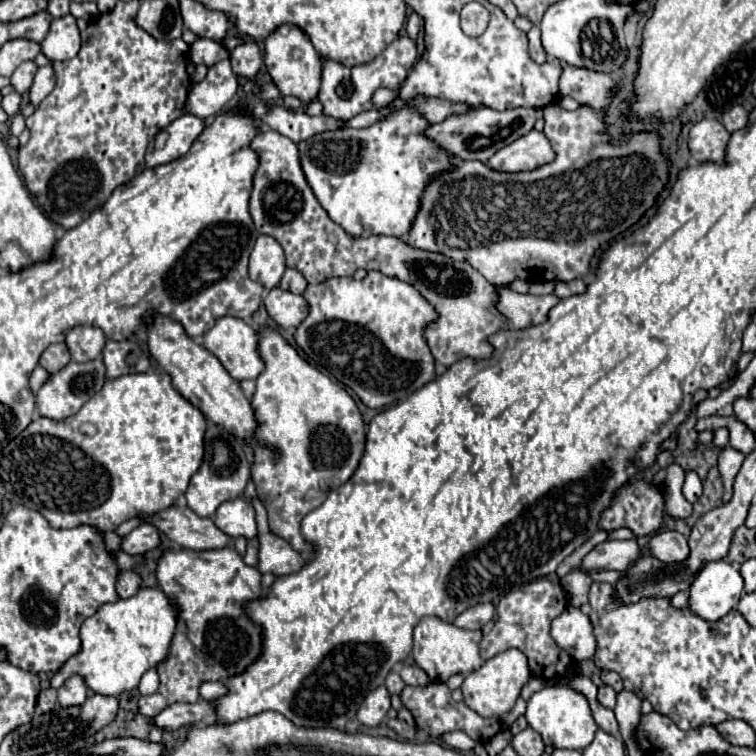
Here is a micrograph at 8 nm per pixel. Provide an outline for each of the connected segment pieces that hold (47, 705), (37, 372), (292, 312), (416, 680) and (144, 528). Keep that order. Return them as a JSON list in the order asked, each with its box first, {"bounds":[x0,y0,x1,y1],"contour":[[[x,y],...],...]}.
[{"bounds":[36,689,56,715],"contour":[[[46,689],[46,691],[40,691],[38,695],[38,701],[36,701],[36,713],[42,715],[42,713],[48,713],[52,711],[56,705],[56,689]]]},{"bounds":[30,365,50,393],"contour":[[[38,365],[38,367],[32,371],[32,375],[30,375],[30,389],[32,389],[32,393],[38,393],[38,389],[44,385],[44,381],[46,381],[48,377],[50,377],[48,371]]]},{"bounds":[264,287,308,329],"contour":[[[274,287],[274,289],[268,291],[268,295],[264,299],[264,305],[266,305],[268,315],[278,325],[282,325],[284,329],[286,327],[298,327],[308,315],[306,299],[302,295],[284,291],[280,287]]]},{"bounds":[400,665,430,685],"contour":[[[402,665],[400,667],[400,677],[404,679],[406,685],[426,685],[430,683],[428,675],[418,667],[418,665]]]},{"bounds":[122,523,160,555],"contour":[[[150,523],[136,527],[122,541],[122,549],[130,555],[146,553],[150,549],[156,549],[158,545],[160,545],[160,531],[156,529],[156,525],[150,525]]]}]

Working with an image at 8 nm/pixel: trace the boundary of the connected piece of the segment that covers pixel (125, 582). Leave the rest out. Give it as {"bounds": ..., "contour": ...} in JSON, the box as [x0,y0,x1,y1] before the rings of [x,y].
{"bounds":[116,571,142,599],"contour":[[[122,571],[118,581],[116,581],[116,591],[122,599],[132,597],[142,585],[142,577],[136,571]]]}

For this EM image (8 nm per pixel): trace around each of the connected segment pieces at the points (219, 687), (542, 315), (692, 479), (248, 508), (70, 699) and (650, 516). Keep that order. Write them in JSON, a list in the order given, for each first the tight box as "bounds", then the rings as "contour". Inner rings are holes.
[{"bounds":[200,681,226,701],"contour":[[[216,681],[216,683],[202,683],[200,685],[200,697],[206,699],[206,701],[214,701],[218,697],[224,697],[226,695],[226,685],[222,681]]]},{"bounds":[496,287,558,329],"contour":[[[496,287],[496,309],[506,317],[506,323],[514,329],[526,329],[546,321],[546,313],[558,303],[556,295],[520,295],[508,287]]]},{"bounds":[682,471,702,503],"contour":[[[694,471],[686,473],[686,481],[684,481],[684,487],[682,487],[682,493],[690,503],[694,503],[700,497],[702,483],[700,483],[700,479],[698,479],[698,475]]]},{"bounds":[214,497,258,539],"contour":[[[244,497],[224,501],[214,513],[214,523],[230,537],[244,535],[246,539],[252,539],[258,533],[254,507]]]},{"bounds":[58,675,88,707],"contour":[[[74,675],[58,689],[58,703],[60,703],[60,707],[82,705],[82,701],[86,701],[86,695],[88,695],[88,689],[86,689],[82,677]]]},{"bounds":[600,481,664,535],"contour":[[[636,481],[624,485],[612,505],[602,513],[600,529],[630,527],[636,535],[652,535],[662,527],[664,497],[660,487]]]}]

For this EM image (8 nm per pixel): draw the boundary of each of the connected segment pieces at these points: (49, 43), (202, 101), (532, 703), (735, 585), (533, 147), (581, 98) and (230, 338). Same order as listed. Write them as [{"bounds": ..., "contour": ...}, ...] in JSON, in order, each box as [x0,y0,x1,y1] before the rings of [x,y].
[{"bounds":[40,15,80,61],"contour":[[[72,15],[54,19],[46,39],[40,45],[42,45],[42,53],[50,61],[66,61],[74,57],[80,49],[80,31],[76,19]]]},{"bounds":[186,61,238,119],"contour":[[[220,61],[208,69],[204,81],[196,83],[186,101],[186,113],[192,113],[200,119],[220,113],[236,95],[238,81],[230,69],[230,61]]]},{"bounds":[526,683,598,749],"contour":[[[562,683],[536,691],[528,699],[526,719],[528,719],[528,725],[542,735],[544,745],[550,745],[554,749],[584,749],[590,745],[598,729],[586,697],[580,691]]]},{"bounds":[688,561,744,621],"contour":[[[726,561],[706,563],[688,589],[688,609],[704,621],[718,621],[740,601],[744,581]]]},{"bounds":[488,129,556,173],"contour":[[[532,129],[530,133],[522,135],[520,139],[512,141],[510,145],[496,151],[488,159],[488,165],[496,171],[516,173],[516,171],[532,171],[540,165],[550,163],[554,157],[556,155],[546,139],[546,135]]]},{"bounds":[560,65,616,109],"contour":[[[564,65],[562,77],[560,77],[560,95],[568,95],[586,107],[602,109],[610,103],[614,85],[616,85],[616,79],[606,73]]]},{"bounds":[204,317,264,381],"contour":[[[220,317],[216,321],[216,325],[204,335],[204,347],[218,357],[218,361],[222,363],[222,367],[230,373],[230,377],[234,377],[236,381],[242,379],[256,379],[262,371],[264,371],[264,361],[258,353],[258,333],[244,321],[238,317]]]}]

